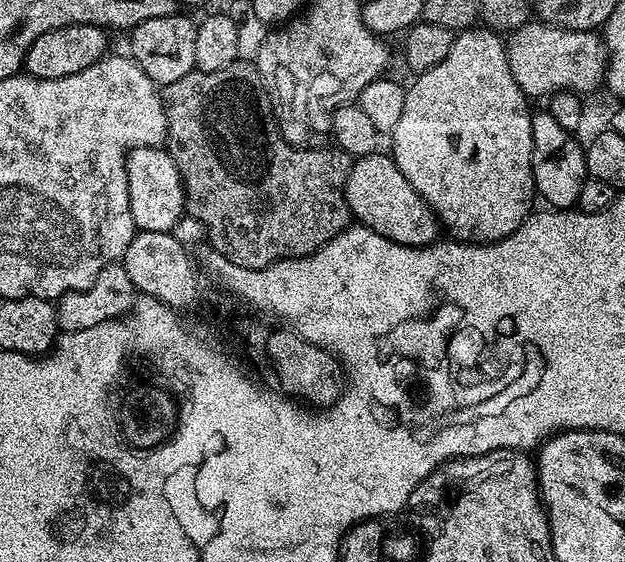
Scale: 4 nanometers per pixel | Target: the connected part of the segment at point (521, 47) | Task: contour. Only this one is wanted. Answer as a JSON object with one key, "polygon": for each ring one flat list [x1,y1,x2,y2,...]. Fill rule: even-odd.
{"polygon":[[530,19,513,33,507,34,506,48,514,83,518,83,525,98,547,99,563,89,587,95,605,84,606,50,599,32,566,30,541,19]]}

